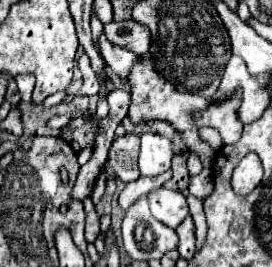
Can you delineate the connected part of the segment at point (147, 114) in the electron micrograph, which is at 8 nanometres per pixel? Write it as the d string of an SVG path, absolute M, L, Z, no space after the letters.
M137 59L137 63L131 67L131 71L127 75L127 83L131 87L131 107L129 107L129 115L127 115L131 119L131 123L153 121L153 119L161 119L161 121L171 123L181 133L187 149L199 155L203 167L211 169L213 159L215 159L215 151L209 147L209 143L205 143L199 137L193 115L197 111L207 109L213 103L213 99L207 99L207 97L201 97L201 95L187 95L187 93L177 91L167 79L161 77L161 73L155 69L155 63L151 59Z

